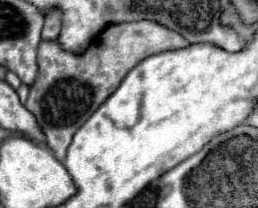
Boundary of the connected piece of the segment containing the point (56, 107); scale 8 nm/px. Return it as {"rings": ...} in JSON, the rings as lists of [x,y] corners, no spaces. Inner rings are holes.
{"rings":[[[154,20],[110,24],[80,56],[62,50],[52,40],[42,40],[38,46],[38,80],[30,88],[26,108],[34,114],[38,126],[42,128],[42,134],[46,136],[46,144],[52,154],[60,162],[64,160],[66,148],[72,142],[74,132],[120,86],[124,76],[136,64],[140,64],[146,56],[154,56],[166,50],[180,50],[186,46],[190,46],[190,42],[184,36],[178,36],[178,32],[162,24],[154,24]],[[66,108],[72,108],[74,112],[64,112]]]}

